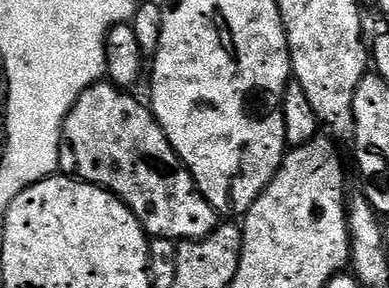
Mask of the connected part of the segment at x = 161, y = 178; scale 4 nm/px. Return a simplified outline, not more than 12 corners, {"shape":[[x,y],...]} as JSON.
{"shape":[[108,80],[61,125],[62,175],[104,186],[146,235],[219,215],[144,101]]}

